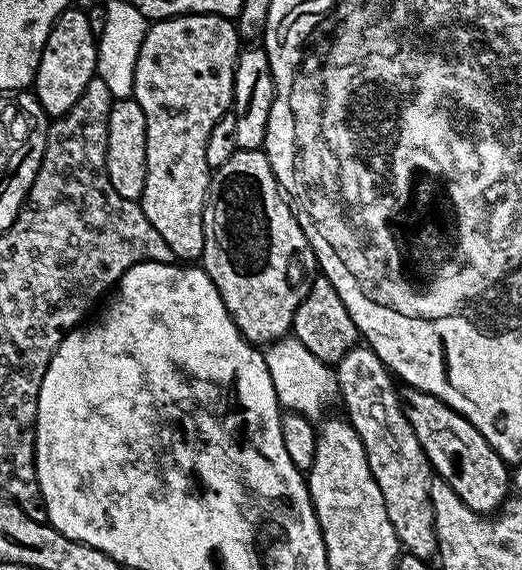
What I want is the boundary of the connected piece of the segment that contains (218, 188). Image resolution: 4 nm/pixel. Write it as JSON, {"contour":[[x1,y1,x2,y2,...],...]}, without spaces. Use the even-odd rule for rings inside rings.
{"contour":[[243,148,224,166,213,169,204,210,204,250,200,267,212,278,232,322,245,340,269,346,293,329,294,315,316,275,314,251,298,225,297,215,274,176,265,151]]}

